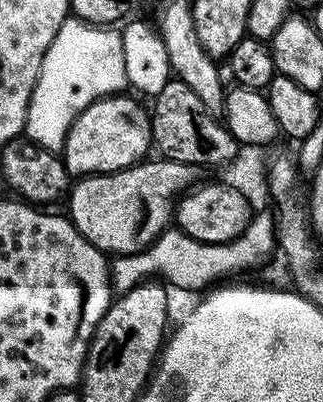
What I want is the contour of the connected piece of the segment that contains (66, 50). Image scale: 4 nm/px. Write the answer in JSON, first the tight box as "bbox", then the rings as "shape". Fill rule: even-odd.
{"bbox":[25,16,127,152],"shape":[[[72,16],[66,18],[65,23],[59,28],[55,40],[47,48],[45,59],[41,65],[41,74],[37,78],[33,95],[29,101],[29,111],[25,121],[27,137],[43,148],[61,152],[64,148],[68,130],[76,120],[77,115],[101,98],[120,95],[126,89],[127,80],[127,72],[124,70],[121,34],[113,28],[90,26],[88,22],[83,22],[79,18]]]}

